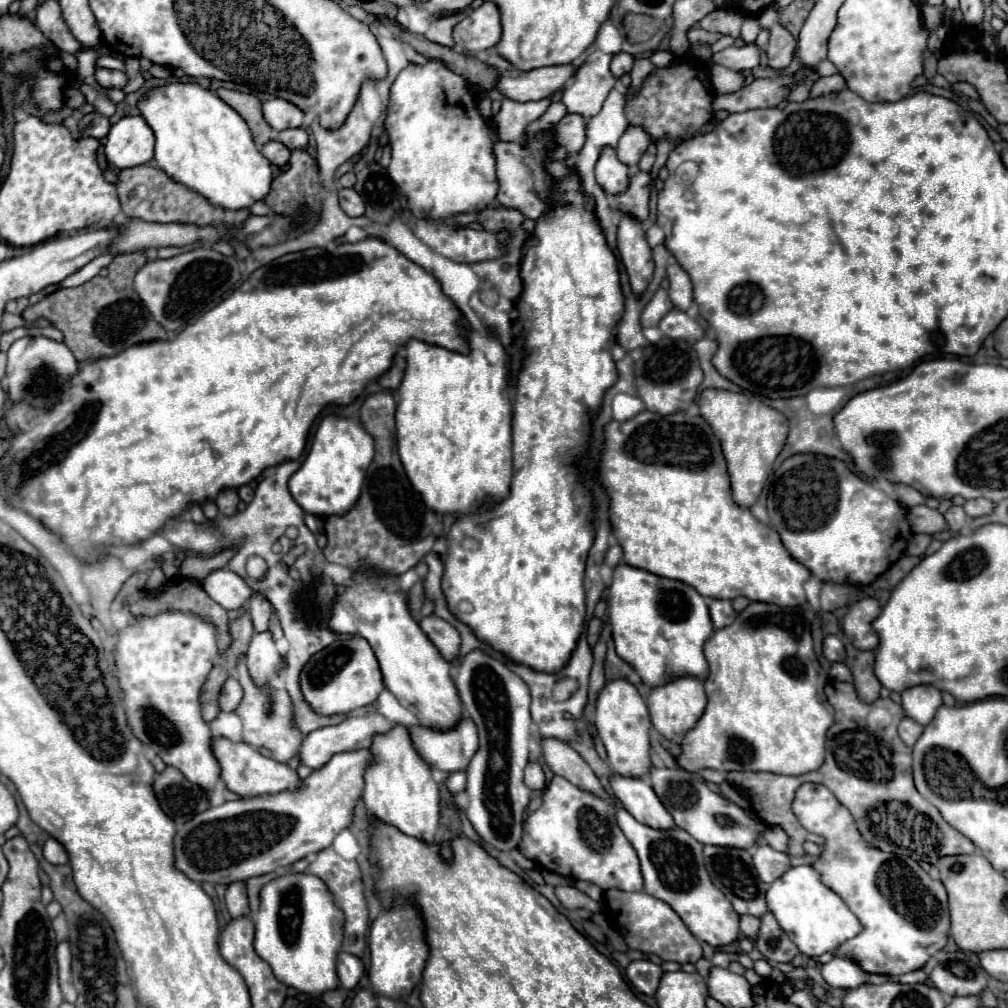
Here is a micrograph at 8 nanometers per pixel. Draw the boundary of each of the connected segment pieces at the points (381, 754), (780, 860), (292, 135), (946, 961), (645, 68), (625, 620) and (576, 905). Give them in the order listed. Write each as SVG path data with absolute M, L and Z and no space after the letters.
M395 725L391 733L379 733L379 737L371 741L369 751L373 759L365 769L363 789L363 801L369 815L395 825L405 835L413 835L433 843L441 815L439 785L433 781L431 767L417 753L409 729L405 729L403 725Z
M765 843L759 845L757 851L753 853L753 865L759 873L759 879L765 881L765 883L773 883L791 867L787 853L775 851Z
M283 129L277 133L277 141L287 145L289 149L303 149L307 145L307 133L305 129Z
M941 951L937 959L939 965L933 969L929 979L943 995L969 997L979 995L987 987L989 975L979 965L979 957L975 953Z
M637 59L635 63L633 63L633 69L631 69L631 87L629 87L629 93L627 93L627 97L631 97L639 87L641 87L641 83L643 83L643 79L649 75L649 73L653 73L655 71L655 65L649 61L649 59Z
M621 563L615 567L607 601L617 655L639 673L647 687L659 687L683 675L701 681L707 677L703 645L713 633L713 621L705 599L691 585Z
M571 885L555 887L555 895L565 909L587 909L591 913L599 913L599 909L601 909L597 901L593 901L591 897L587 897L585 893L581 893L579 889L575 889Z

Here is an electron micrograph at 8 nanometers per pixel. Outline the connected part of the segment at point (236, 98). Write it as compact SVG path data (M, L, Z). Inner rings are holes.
M217 89L217 95L245 119L245 123L249 125L249 129L253 133L257 147L265 145L267 141L271 141L275 137L275 131L267 125L263 113L261 113L261 103L257 97L239 93L239 91L229 91L229 89Z

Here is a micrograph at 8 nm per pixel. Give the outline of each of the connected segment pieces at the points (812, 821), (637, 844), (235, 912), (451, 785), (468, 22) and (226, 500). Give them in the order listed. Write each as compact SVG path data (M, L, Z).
M803 783L795 793L793 813L807 831L825 837L813 869L863 925L859 935L833 951L835 957L851 959L867 973L903 975L921 969L947 945L949 909L941 881L931 879L911 857L897 857L871 847L859 833L855 817L825 785Z
M619 805L617 823L641 859L641 871L645 879L643 891L669 903L697 939L709 943L711 947L731 945L739 935L739 915L735 913L733 905L723 897L723 893L719 893L719 889L715 889L715 885L711 883L709 873L703 865L703 845L695 841L687 831L677 827L669 833L651 829L635 821L633 815L629 815Z
M231 883L225 893L225 903L231 917L251 917L245 883Z
M455 771L455 773L451 773L451 775L445 779L445 785L447 785L447 789L449 789L453 795L465 791L465 771Z
M493 1L483 3L473 9L463 21L453 29L455 45L461 45L465 51L485 51L499 43L501 39L501 21L499 9Z
M223 489L223 491L219 491L219 495L215 497L215 503L217 503L221 515L233 515L237 511L237 505L239 505L237 489Z

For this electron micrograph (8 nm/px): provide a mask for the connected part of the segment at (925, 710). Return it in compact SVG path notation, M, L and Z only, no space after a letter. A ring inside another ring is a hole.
M917 685L901 693L901 705L905 715L913 721L919 721L919 725L929 725L941 703L941 691L933 685Z

